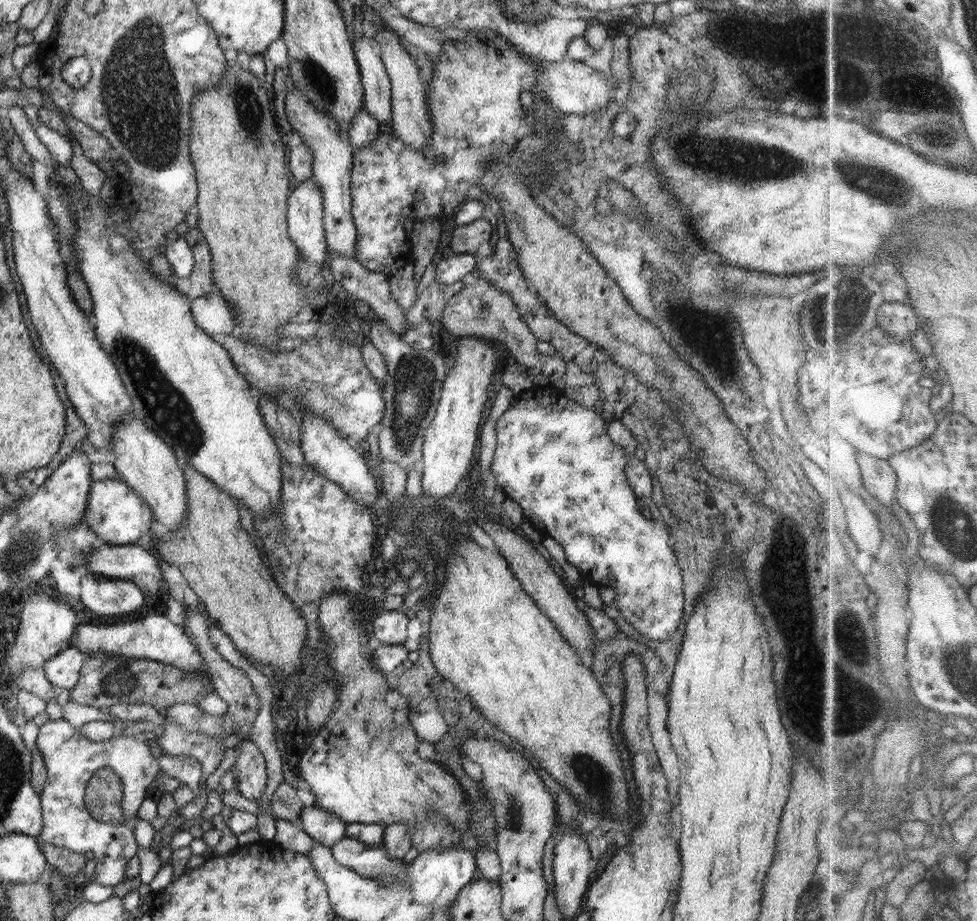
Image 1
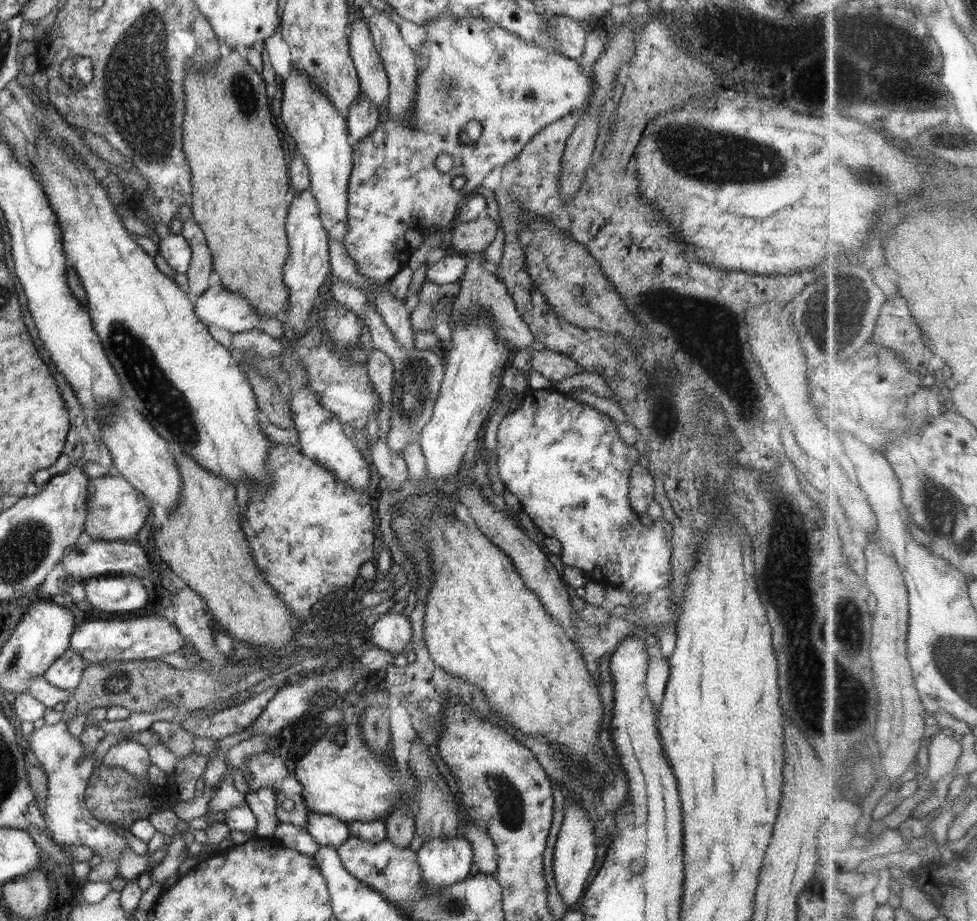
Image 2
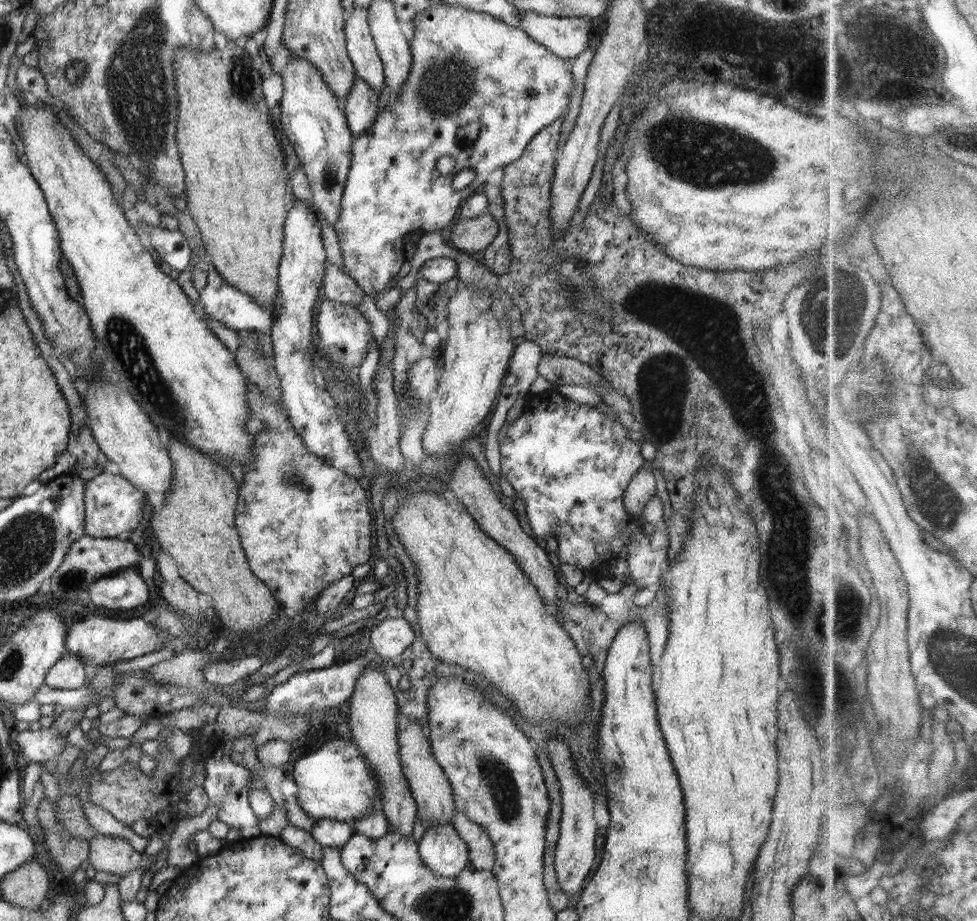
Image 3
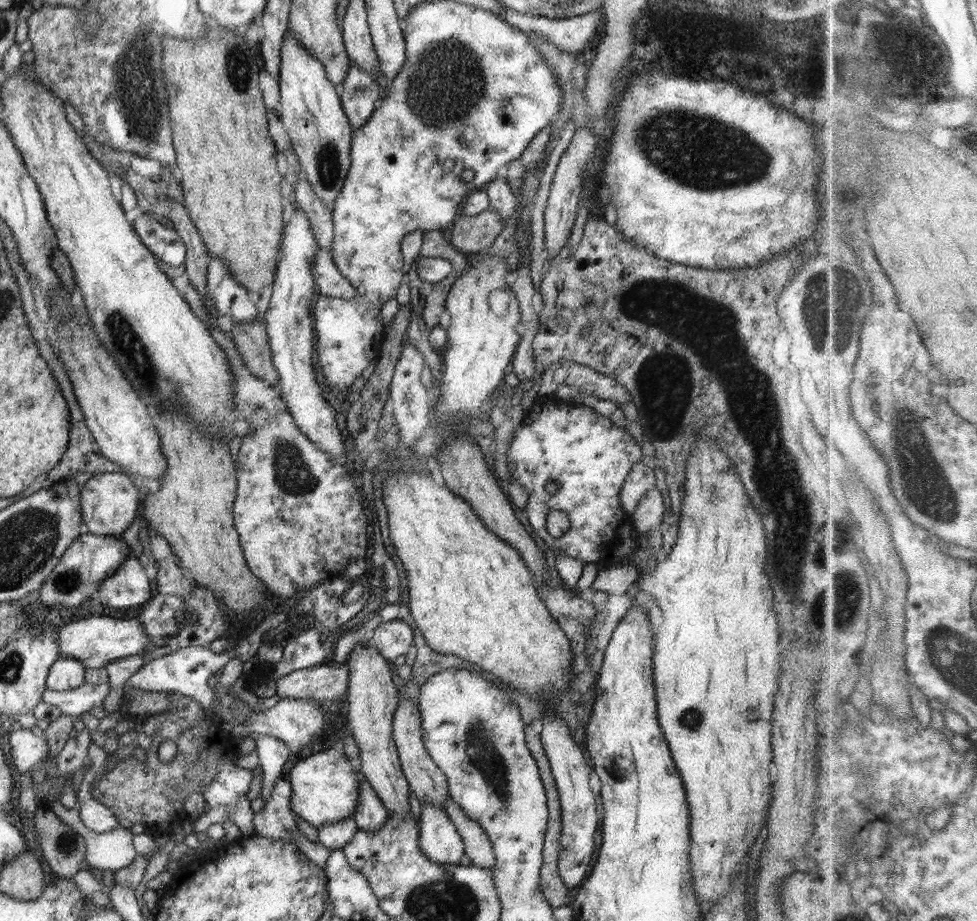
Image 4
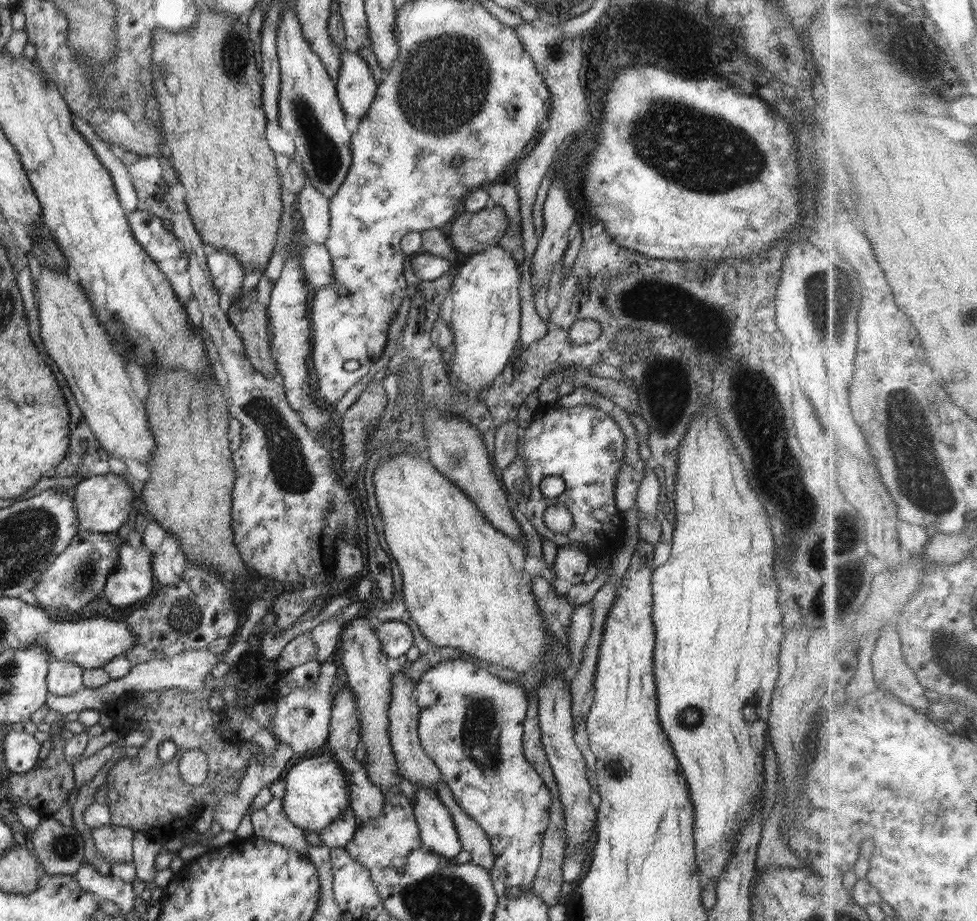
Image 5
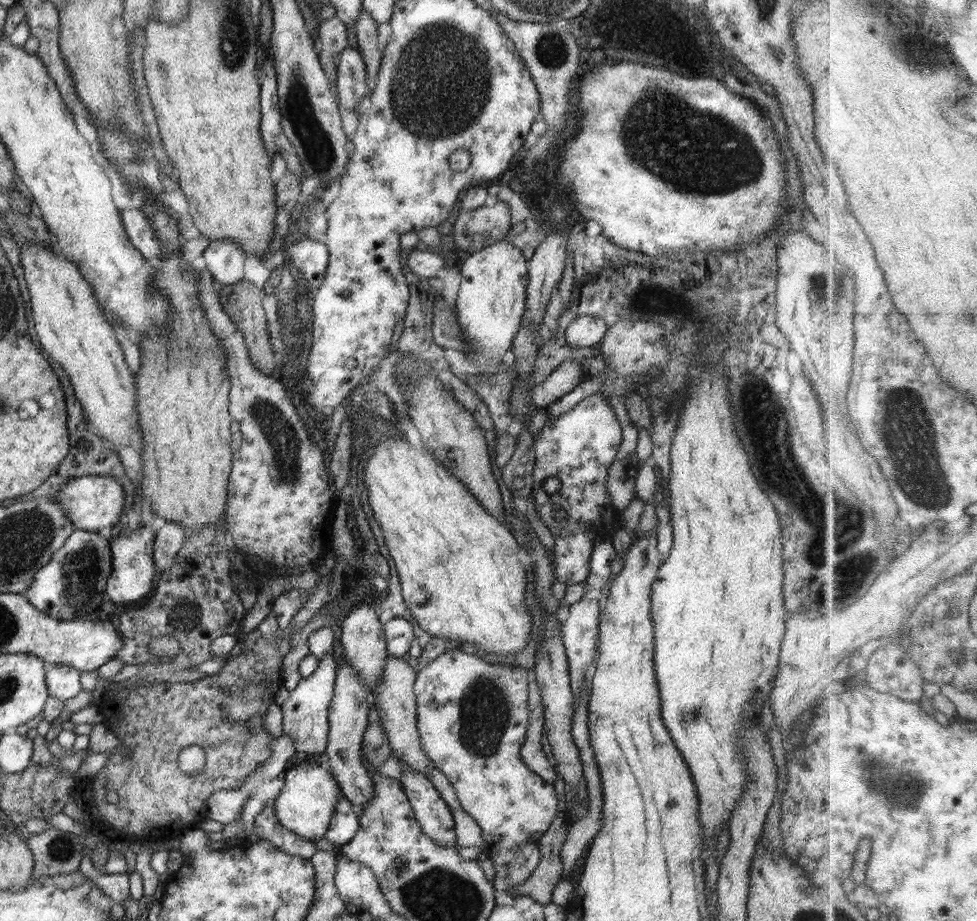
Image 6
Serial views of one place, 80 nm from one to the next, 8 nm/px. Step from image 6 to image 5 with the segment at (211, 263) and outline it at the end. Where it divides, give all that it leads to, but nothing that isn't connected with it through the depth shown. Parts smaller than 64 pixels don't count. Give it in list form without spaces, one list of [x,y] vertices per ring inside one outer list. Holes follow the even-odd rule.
[[[214,249],[207,254],[207,268],[211,274],[212,284],[219,294],[226,294],[231,301],[236,295],[244,293],[245,272],[243,264],[226,249]]]

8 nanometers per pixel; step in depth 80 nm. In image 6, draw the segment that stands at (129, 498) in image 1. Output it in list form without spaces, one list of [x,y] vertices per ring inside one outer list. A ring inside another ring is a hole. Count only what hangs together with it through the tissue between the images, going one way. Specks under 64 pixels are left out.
[[[81,476],[70,478],[56,493],[65,515],[72,521],[76,529],[98,532],[101,528],[116,525],[118,519],[126,512],[124,509],[124,489],[111,476]]]

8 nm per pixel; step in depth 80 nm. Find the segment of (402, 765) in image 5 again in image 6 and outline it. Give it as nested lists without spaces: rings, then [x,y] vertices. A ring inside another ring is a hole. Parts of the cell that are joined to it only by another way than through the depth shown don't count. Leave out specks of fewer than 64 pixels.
[[[400,657],[388,658],[381,674],[382,682],[376,688],[376,701],[379,721],[385,728],[391,753],[398,758],[400,764],[408,764],[415,772],[425,775],[435,764],[424,753],[421,745],[421,736],[417,731],[417,699],[414,693],[414,684],[417,670],[412,668],[406,660]]]

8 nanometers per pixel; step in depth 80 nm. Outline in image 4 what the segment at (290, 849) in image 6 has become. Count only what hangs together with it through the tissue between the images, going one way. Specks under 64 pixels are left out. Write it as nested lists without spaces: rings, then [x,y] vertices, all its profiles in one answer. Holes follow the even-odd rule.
[[[272,790],[263,809],[253,814],[254,834],[284,842],[294,842],[295,833],[299,830],[294,814],[290,810],[290,797],[278,795]]]

